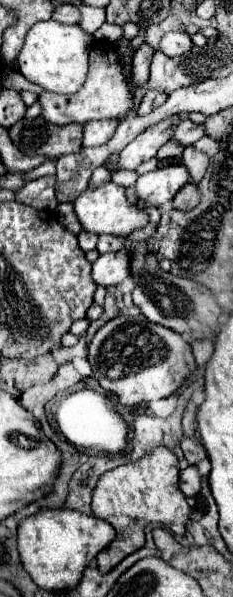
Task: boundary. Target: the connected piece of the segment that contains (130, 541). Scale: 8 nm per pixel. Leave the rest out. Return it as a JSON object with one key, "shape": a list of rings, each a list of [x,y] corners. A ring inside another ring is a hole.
{"shape":[[[155,447],[155,451],[143,455],[143,459],[125,463],[103,473],[93,489],[93,515],[111,521],[117,537],[97,555],[97,567],[101,573],[109,573],[119,561],[143,547],[143,529],[147,523],[161,523],[177,535],[185,535],[185,521],[191,507],[187,497],[179,491],[179,459],[167,447]]]}

